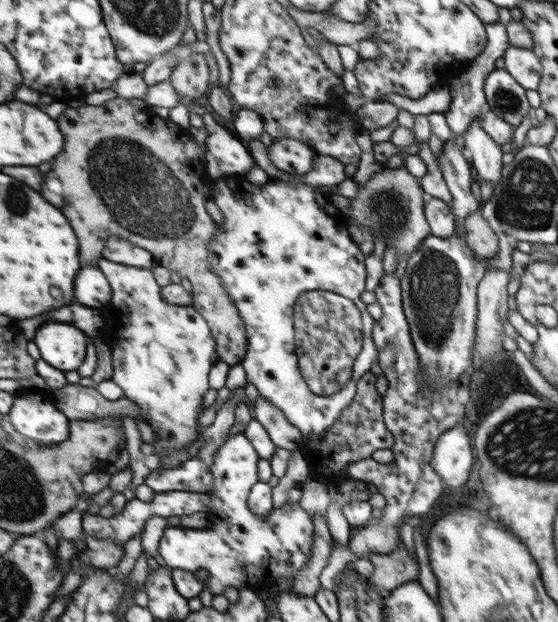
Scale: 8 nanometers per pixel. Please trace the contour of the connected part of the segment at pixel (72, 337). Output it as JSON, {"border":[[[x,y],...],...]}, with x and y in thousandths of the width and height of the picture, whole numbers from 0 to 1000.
{"border":[[[90,519],[68,532],[65,551],[68,561],[75,561],[73,574],[88,585],[116,598],[133,598],[154,577],[158,539],[133,523]]]}

